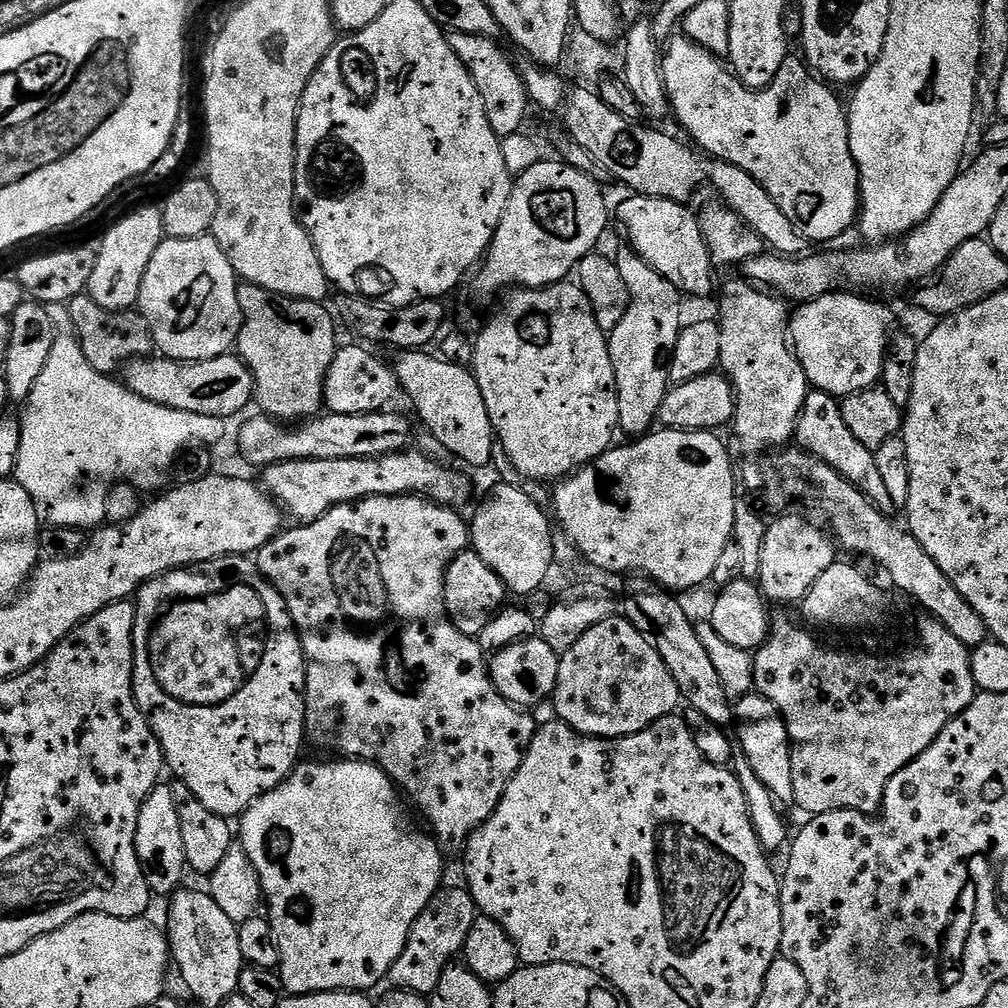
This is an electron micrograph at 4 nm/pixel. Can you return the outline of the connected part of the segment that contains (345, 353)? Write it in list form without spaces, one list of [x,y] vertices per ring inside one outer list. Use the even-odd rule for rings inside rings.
[[[356,344],[337,347],[334,362],[324,379],[324,408],[331,414],[370,414],[383,412],[401,391],[396,369]]]

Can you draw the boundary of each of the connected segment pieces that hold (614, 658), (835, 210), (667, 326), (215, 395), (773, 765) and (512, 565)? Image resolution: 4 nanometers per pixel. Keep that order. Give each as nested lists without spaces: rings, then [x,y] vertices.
[[[623,614],[606,617],[598,626],[590,626],[570,650],[562,653],[558,666],[558,682],[551,700],[556,704],[559,719],[569,724],[584,736],[598,736],[602,740],[613,740],[619,736],[638,734],[654,722],[673,715],[681,707],[682,697],[674,674],[666,670],[662,654],[642,638],[642,634]]]
[[[683,34],[673,35],[667,41],[666,47],[668,49],[663,49],[662,52],[662,71],[664,74],[664,85],[668,91],[670,112],[673,117],[676,115],[677,122],[692,135],[693,141],[691,140],[691,143],[701,153],[718,160],[725,160],[742,170],[746,170],[746,174],[750,174],[756,179],[764,187],[766,194],[770,194],[770,198],[774,198],[774,202],[778,202],[778,210],[782,210],[782,214],[786,214],[786,218],[790,218],[790,222],[798,229],[805,241],[836,240],[851,224],[853,227],[857,223],[860,211],[860,175],[858,174],[858,166],[854,162],[854,154],[850,154],[848,113],[842,100],[840,104],[839,98],[832,93],[835,91],[821,77],[813,74],[803,59],[797,58],[795,60],[795,58],[789,58],[784,60],[782,62],[782,70],[778,70],[778,74],[774,78],[774,82],[770,82],[770,86],[754,89],[746,87],[737,78],[735,72],[726,67],[723,59],[710,54],[706,50],[702,50],[702,46],[698,46],[693,40],[688,39]]]
[[[624,246],[614,256],[622,279],[629,291],[629,308],[622,322],[607,333],[610,362],[614,362],[614,378],[618,390],[619,431],[625,437],[639,438],[657,423],[660,408],[670,391],[668,366],[672,362],[674,346],[680,337],[680,300],[682,293],[658,270],[654,270],[630,246]]]
[[[229,354],[209,360],[141,358],[129,360],[122,368],[122,382],[134,394],[174,410],[207,416],[232,416],[245,411],[256,395],[252,371],[239,355]]]
[[[749,694],[734,704],[734,736],[739,751],[754,766],[754,774],[762,778],[762,786],[772,792],[781,805],[794,801],[794,774],[792,773],[792,744],[782,714],[765,696]]]
[[[503,482],[491,490],[486,502],[477,510],[470,522],[470,544],[473,551],[479,554],[484,562],[503,580],[505,589],[509,593],[527,596],[534,591],[541,589],[545,583],[552,566],[555,565],[554,557],[554,530],[552,532],[551,519],[542,509],[538,508],[528,496],[523,487]]]

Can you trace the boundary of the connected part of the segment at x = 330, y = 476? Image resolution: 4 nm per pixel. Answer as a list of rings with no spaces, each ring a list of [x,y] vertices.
[[[415,450],[395,452],[389,456],[374,458],[346,458],[345,460],[287,460],[285,464],[269,464],[263,469],[262,487],[281,509],[293,521],[300,524],[312,524],[322,518],[334,506],[353,504],[356,500],[365,500],[368,496],[407,496],[415,494],[435,500],[437,504],[460,506],[468,496],[468,480],[460,472],[448,468],[443,463],[436,463]]]

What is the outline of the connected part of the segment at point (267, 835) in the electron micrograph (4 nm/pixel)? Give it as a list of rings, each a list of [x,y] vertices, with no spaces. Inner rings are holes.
[[[328,758],[325,764],[297,763],[292,772],[274,790],[259,796],[244,811],[238,820],[238,844],[246,850],[246,858],[254,866],[260,879],[260,890],[263,903],[266,905],[266,919],[274,926],[274,938],[278,938],[280,951],[279,974],[284,984],[285,993],[293,996],[305,996],[315,992],[362,992],[383,981],[394,966],[394,962],[402,954],[406,946],[406,938],[410,934],[410,926],[426,910],[426,902],[434,898],[434,894],[442,887],[440,879],[444,876],[445,853],[427,831],[419,832],[412,825],[408,812],[404,809],[405,801],[389,776],[379,766],[368,760],[351,758]]]

